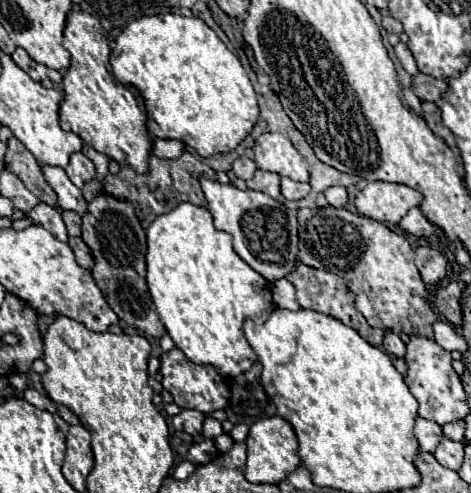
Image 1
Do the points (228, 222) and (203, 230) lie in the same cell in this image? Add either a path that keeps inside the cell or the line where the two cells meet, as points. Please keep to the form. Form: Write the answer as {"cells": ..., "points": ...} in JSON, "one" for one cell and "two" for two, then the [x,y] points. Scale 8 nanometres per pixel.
{"cells":"two","points":[[206,207],[212,214],[215,228],[228,232],[233,237],[232,245],[235,252],[271,284]]}

